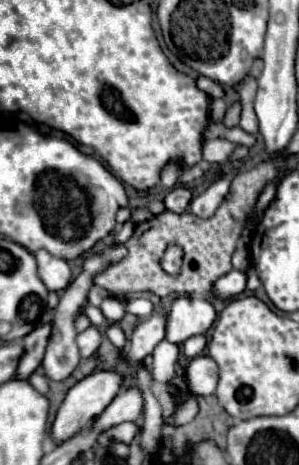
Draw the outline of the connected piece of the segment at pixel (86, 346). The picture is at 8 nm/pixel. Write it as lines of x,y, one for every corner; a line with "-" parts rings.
90,326
90,328
84,330
82,334
78,334
76,342
78,342
78,348
80,348
80,356
82,356
82,358
90,358
90,356
98,350
98,346
100,346
100,342
102,342
102,336
100,336
98,328

